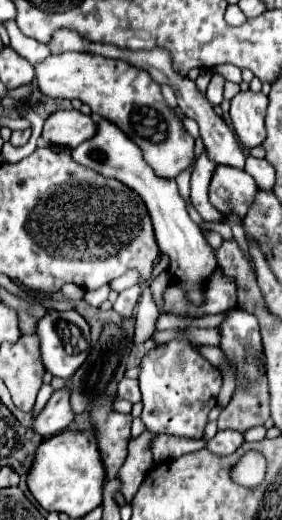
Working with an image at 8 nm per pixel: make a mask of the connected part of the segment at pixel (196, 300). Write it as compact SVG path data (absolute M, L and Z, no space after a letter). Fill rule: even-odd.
M106 119L98 121L98 133L90 141L84 141L82 145L78 145L72 151L72 157L76 163L88 169L94 169L104 177L114 177L122 181L142 197L152 217L158 247L162 253L170 257L170 275L182 285L186 299L190 299L190 303L202 305L202 301L206 301L206 295L204 295L206 281L214 275L218 263L212 247L206 243L202 235L202 229L190 219L186 211L186 203L178 193L176 181L156 177L150 165L142 159L142 151L138 149L138 145L134 145L134 141L130 141L126 133L122 133L122 129L118 129L112 121L106 121Z

